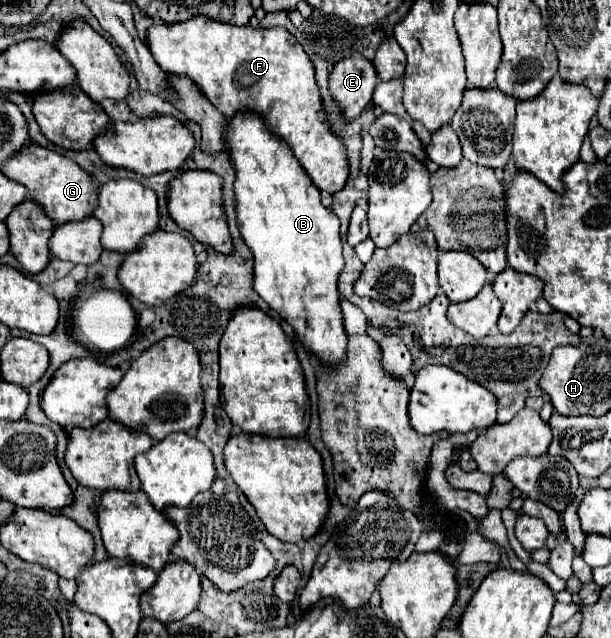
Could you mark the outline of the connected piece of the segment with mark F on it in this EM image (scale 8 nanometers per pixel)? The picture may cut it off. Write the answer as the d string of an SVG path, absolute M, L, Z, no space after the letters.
M193 17L191 21L183 21L175 25L167 25L167 23L153 25L149 29L147 43L155 61L163 71L191 77L207 95L207 99L225 117L231 117L233 113L243 109L261 113L267 121L269 131L275 135L281 135L291 145L295 157L301 161L301 165L307 169L307 175L311 177L311 181L315 181L315 185L321 191L337 193L339 189L343 189L349 177L347 149L343 145L343 139L337 137L327 125L327 115L323 111L319 85L313 75L313 63L287 29L283 27L253 29L249 25L233 27L223 21L215 21L211 17Z

